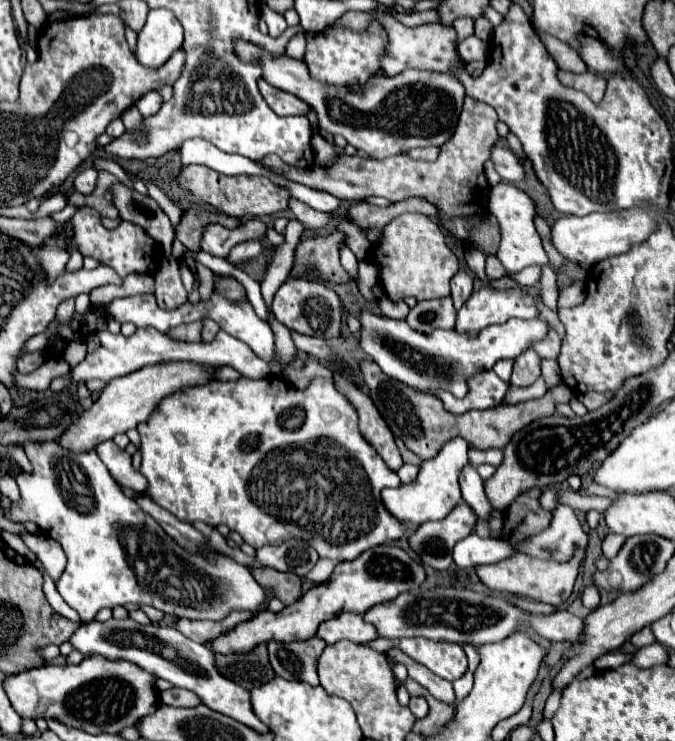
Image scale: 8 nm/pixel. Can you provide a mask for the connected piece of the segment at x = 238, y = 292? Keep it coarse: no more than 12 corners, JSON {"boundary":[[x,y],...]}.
{"boundary":[[219,276],[215,284],[227,298],[239,300],[243,288],[231,276]]}

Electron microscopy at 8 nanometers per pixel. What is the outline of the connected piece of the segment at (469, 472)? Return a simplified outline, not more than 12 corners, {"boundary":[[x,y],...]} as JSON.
{"boundary":[[471,464],[459,472],[463,500],[479,518],[491,506],[483,492],[483,480]]}

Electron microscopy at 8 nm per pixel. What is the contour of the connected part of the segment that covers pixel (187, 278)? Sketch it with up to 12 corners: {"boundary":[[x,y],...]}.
{"boundary":[[178,259],[181,279],[187,292],[193,290],[194,277],[183,260]]}

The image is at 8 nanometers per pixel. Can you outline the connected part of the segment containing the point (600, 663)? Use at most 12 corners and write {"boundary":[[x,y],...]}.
{"boundary":[[611,652],[595,660],[599,670],[615,670],[633,660],[633,654]]}

